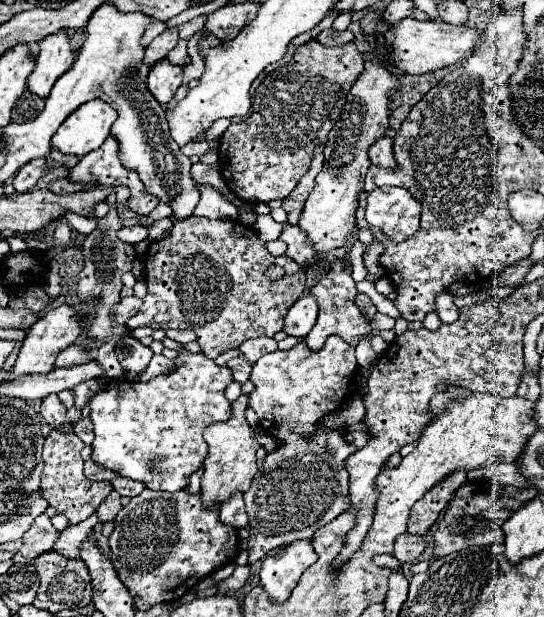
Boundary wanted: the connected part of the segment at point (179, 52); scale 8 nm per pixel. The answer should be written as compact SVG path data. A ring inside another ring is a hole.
M186 38L186 40L178 40L176 48L170 50L168 58L170 58L174 64L184 64L184 58L186 58L186 44L188 44L188 38Z

